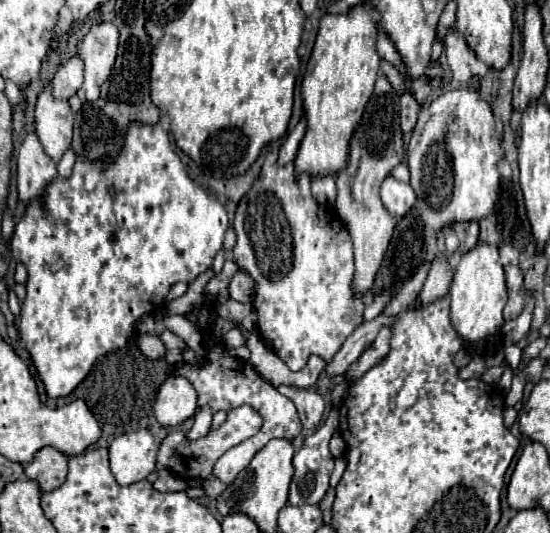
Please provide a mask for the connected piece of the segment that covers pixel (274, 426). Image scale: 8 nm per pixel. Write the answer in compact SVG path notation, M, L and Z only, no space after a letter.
M204 337L202 339L202 347L206 351L204 355L204 361L198 363L198 365L190 365L190 363L176 363L172 367L172 375L176 377L186 377L192 387L196 389L198 393L198 407L196 407L196 413L200 411L200 407L210 407L214 413L216 411L230 411L234 407L240 407L240 405L250 405L254 411L260 413L262 417L262 429L250 437L248 441L242 441L240 445L228 449L216 463L214 463L214 469L212 469L212 475L218 477L220 481L224 483L230 483L234 481L234 477L246 469L246 465L252 461L252 457L270 441L270 439L286 439L286 441L294 441L300 433L302 433L302 423L300 423L300 417L298 417L298 411L296 411L296 405L284 397L282 393L276 391L274 385L270 385L268 381L264 381L256 369L248 363L248 361L242 361L242 359L236 359L236 357L230 357L224 349L224 343L218 343L210 337Z

